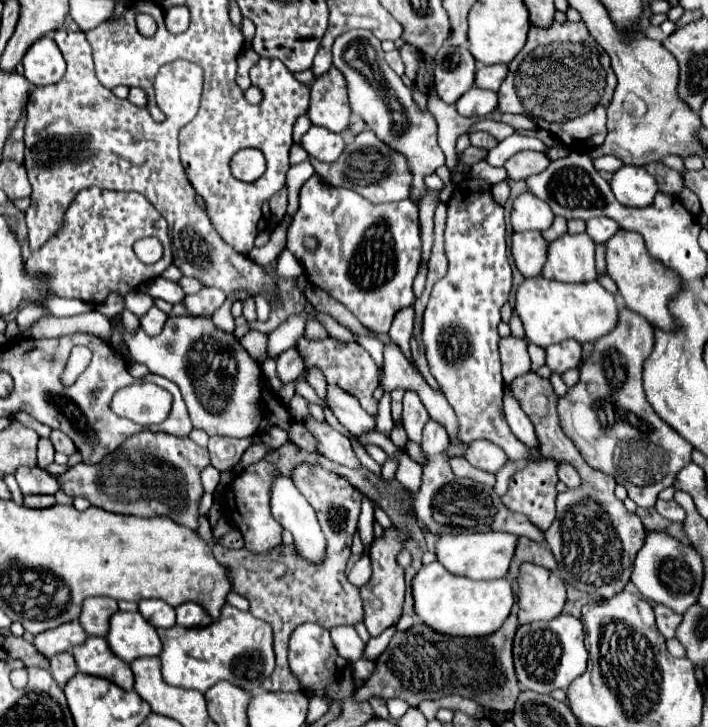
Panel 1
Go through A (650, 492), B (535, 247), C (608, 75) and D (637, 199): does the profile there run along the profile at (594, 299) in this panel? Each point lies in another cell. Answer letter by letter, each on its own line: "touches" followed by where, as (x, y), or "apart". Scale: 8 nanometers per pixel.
A: touches (613, 328)
B: touches (533, 277)
C: apart
D: apart

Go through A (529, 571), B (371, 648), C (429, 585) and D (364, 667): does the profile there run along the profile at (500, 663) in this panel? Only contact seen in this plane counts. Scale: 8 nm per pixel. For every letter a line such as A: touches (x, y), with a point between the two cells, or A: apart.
A: touches (518, 612)
B: touches (386, 648)
C: touches (465, 637)
D: touches (372, 672)

